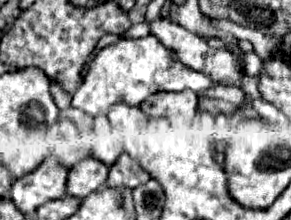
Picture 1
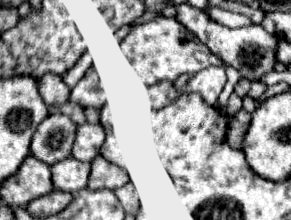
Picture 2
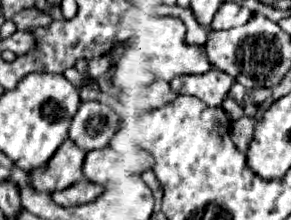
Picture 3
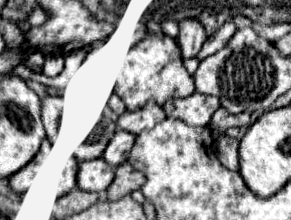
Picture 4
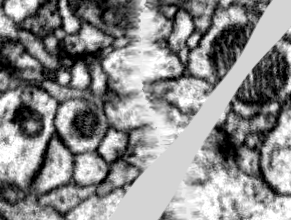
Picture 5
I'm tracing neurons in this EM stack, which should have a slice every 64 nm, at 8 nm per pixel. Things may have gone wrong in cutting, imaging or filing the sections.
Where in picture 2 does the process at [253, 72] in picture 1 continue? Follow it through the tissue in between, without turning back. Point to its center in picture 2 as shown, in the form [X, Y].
[288, 53]

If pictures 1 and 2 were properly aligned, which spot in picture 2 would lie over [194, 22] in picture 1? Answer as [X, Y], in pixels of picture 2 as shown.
[214, 3]

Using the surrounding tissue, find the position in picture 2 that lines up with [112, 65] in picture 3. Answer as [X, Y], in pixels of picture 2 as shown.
[81, 71]

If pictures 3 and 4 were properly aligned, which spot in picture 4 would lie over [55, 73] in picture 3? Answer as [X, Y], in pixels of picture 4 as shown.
[12, 71]

